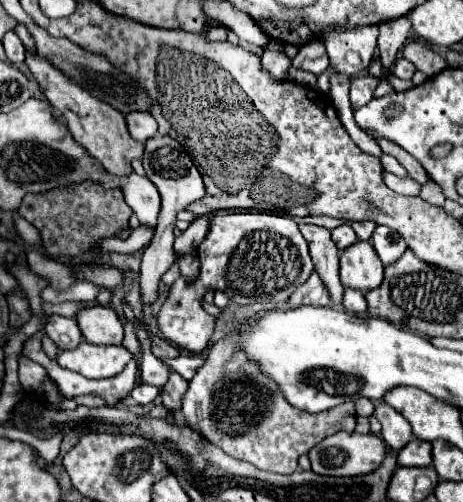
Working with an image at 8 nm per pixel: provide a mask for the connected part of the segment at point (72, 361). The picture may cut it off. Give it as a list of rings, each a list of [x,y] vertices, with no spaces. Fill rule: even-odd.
[[[82,341],[72,351],[62,351],[58,355],[58,363],[64,369],[76,371],[88,379],[108,379],[128,365],[132,359],[130,351],[122,345],[90,345]]]

